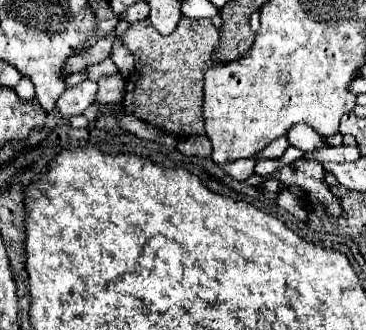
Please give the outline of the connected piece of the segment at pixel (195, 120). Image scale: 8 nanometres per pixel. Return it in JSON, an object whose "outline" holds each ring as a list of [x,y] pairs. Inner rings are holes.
{"outline":[[[181,17],[177,29],[171,35],[161,35],[149,19],[131,23],[121,43],[135,57],[135,73],[127,77],[125,87],[125,109],[141,121],[163,129],[175,137],[203,135],[203,77],[213,65],[211,53],[217,47],[219,31],[211,19],[189,19]]]}

